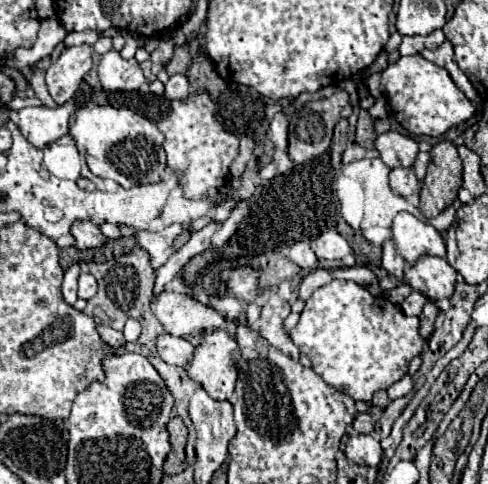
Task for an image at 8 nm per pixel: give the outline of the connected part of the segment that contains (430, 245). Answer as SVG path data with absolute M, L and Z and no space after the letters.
M406 211L394 217L392 235L398 253L410 265L414 265L424 255L446 255L444 237L430 223L424 223Z

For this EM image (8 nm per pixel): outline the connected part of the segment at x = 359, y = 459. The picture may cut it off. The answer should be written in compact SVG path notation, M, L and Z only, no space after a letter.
M354 435L354 437L350 437L348 443L346 443L344 453L346 453L348 461L354 463L354 465L376 467L382 459L380 441L376 441L372 435Z

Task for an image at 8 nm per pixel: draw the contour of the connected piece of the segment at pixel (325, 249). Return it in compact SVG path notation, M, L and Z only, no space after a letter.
M330 229L316 237L312 241L312 251L316 253L318 259L342 259L348 253L352 253L348 241L336 229Z

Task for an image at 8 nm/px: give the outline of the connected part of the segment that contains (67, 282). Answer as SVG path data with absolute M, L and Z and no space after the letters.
M72 263L68 269L66 269L66 273L64 273L64 281L62 281L62 295L64 295L64 299L70 303L70 305L74 305L76 303L76 287L78 287L78 277L80 277L80 273L84 271L84 265L80 265L80 263Z

